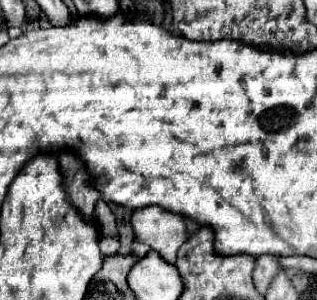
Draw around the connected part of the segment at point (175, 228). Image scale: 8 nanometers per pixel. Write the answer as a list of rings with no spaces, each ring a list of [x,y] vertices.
[[[159,206],[135,210],[131,216],[131,226],[135,238],[149,244],[169,264],[175,262],[179,246],[187,240],[185,218]]]

